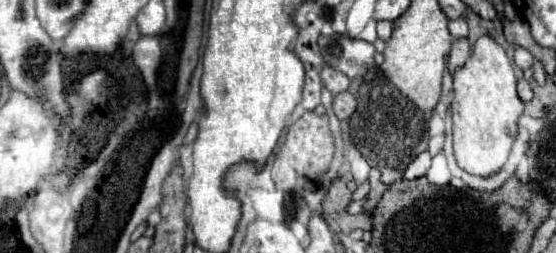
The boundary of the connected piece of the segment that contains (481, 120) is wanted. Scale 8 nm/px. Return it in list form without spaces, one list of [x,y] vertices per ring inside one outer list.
[[[490,36],[478,38],[464,68],[454,74],[454,154],[458,166],[468,174],[488,178],[498,174],[506,164],[518,136],[518,118],[524,112],[524,102],[518,98],[516,82],[510,58]]]

